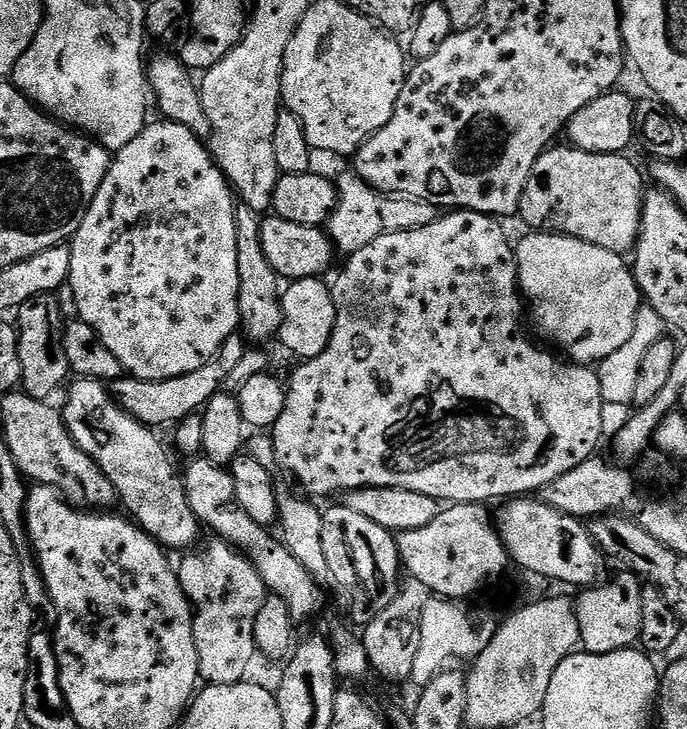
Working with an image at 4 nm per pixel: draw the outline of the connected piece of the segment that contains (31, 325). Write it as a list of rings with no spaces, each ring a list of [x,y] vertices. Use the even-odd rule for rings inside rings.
[[[55,295],[37,296],[18,309],[18,358],[23,391],[36,400],[48,400],[65,387],[64,379],[70,376],[68,355],[64,345],[66,319]]]

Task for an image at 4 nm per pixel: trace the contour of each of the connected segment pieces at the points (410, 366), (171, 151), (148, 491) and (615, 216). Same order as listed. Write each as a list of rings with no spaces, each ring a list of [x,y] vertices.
[[[452,210],[447,214],[437,215],[434,222],[421,228],[374,238],[374,242],[362,246],[362,250],[347,257],[348,265],[341,270],[340,277],[330,284],[336,307],[336,325],[328,349],[312,360],[303,361],[299,365],[301,368],[293,374],[292,381],[287,381],[285,409],[276,424],[270,428],[277,462],[300,479],[299,487],[309,497],[320,498],[316,496],[382,486],[414,490],[437,502],[487,505],[488,500],[503,501],[505,498],[520,498],[525,494],[539,493],[536,492],[539,488],[547,489],[555,480],[560,480],[567,472],[597,455],[596,447],[604,436],[604,399],[600,373],[595,367],[561,358],[555,351],[547,352],[528,337],[528,332],[524,329],[526,304],[520,291],[516,250],[511,243],[508,245],[508,236],[500,224],[503,223],[497,217],[481,212]]]
[[[155,122],[149,123],[138,134],[138,138],[134,138],[134,142],[130,142],[130,146],[126,146],[120,152],[115,153],[112,165],[108,167],[106,178],[102,182],[102,186],[98,190],[98,194],[94,194],[94,202],[90,202],[90,206],[86,210],[86,218],[82,218],[82,226],[78,226],[75,236],[70,241],[72,250],[72,258],[70,260],[70,274],[68,275],[67,287],[72,288],[72,296],[76,299],[76,313],[79,319],[84,320],[92,329],[94,334],[98,334],[98,338],[106,346],[106,350],[110,350],[110,354],[114,354],[114,358],[118,358],[118,362],[123,366],[125,373],[129,377],[138,380],[169,380],[170,378],[178,378],[182,374],[190,374],[194,370],[198,370],[202,366],[206,366],[206,362],[210,362],[218,354],[218,350],[226,342],[226,338],[237,335],[238,329],[241,327],[240,322],[240,235],[238,235],[238,226],[236,225],[236,206],[237,197],[234,195],[228,179],[220,173],[220,167],[212,158],[209,145],[205,143],[201,137],[194,135],[186,125],[174,124],[171,122]]]
[[[80,378],[75,382],[77,384],[72,389],[70,389],[71,387],[67,389],[67,392],[69,391],[68,401],[62,404],[62,415],[74,442],[78,442],[78,446],[82,446],[82,450],[86,450],[86,454],[90,454],[90,458],[94,458],[94,462],[98,462],[98,466],[104,471],[106,478],[110,478],[119,503],[121,505],[124,503],[129,508],[127,511],[134,517],[135,523],[139,524],[149,536],[169,549],[191,549],[195,545],[192,543],[200,536],[202,525],[197,520],[194,510],[190,510],[190,502],[186,498],[184,481],[178,471],[178,464],[176,468],[175,462],[172,461],[173,453],[171,451],[168,453],[164,449],[163,442],[152,433],[155,431],[149,425],[138,422],[125,408],[116,403],[113,393],[105,381]]]
[[[571,146],[556,147],[549,147],[548,151],[538,158],[520,199],[519,219],[524,219],[532,227],[529,229],[536,232],[573,236],[582,242],[602,246],[602,250],[621,254],[631,253],[640,238],[640,223],[646,191],[646,185],[640,177],[639,170],[627,160],[629,157],[624,154],[594,154]]]

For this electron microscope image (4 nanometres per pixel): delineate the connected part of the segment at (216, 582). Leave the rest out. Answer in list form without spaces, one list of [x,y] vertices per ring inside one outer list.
[[[219,538],[201,552],[192,550],[178,564],[180,585],[189,604],[194,606],[192,629],[198,646],[200,679],[209,684],[239,684],[245,679],[252,659],[258,656],[254,622],[270,593],[248,557]]]

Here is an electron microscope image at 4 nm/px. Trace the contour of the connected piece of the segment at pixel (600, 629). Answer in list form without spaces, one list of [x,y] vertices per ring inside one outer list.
[[[623,574],[609,584],[597,583],[589,587],[575,601],[576,617],[580,627],[580,644],[583,651],[594,656],[620,652],[623,648],[633,647],[640,639],[642,630],[641,581],[635,575]]]

